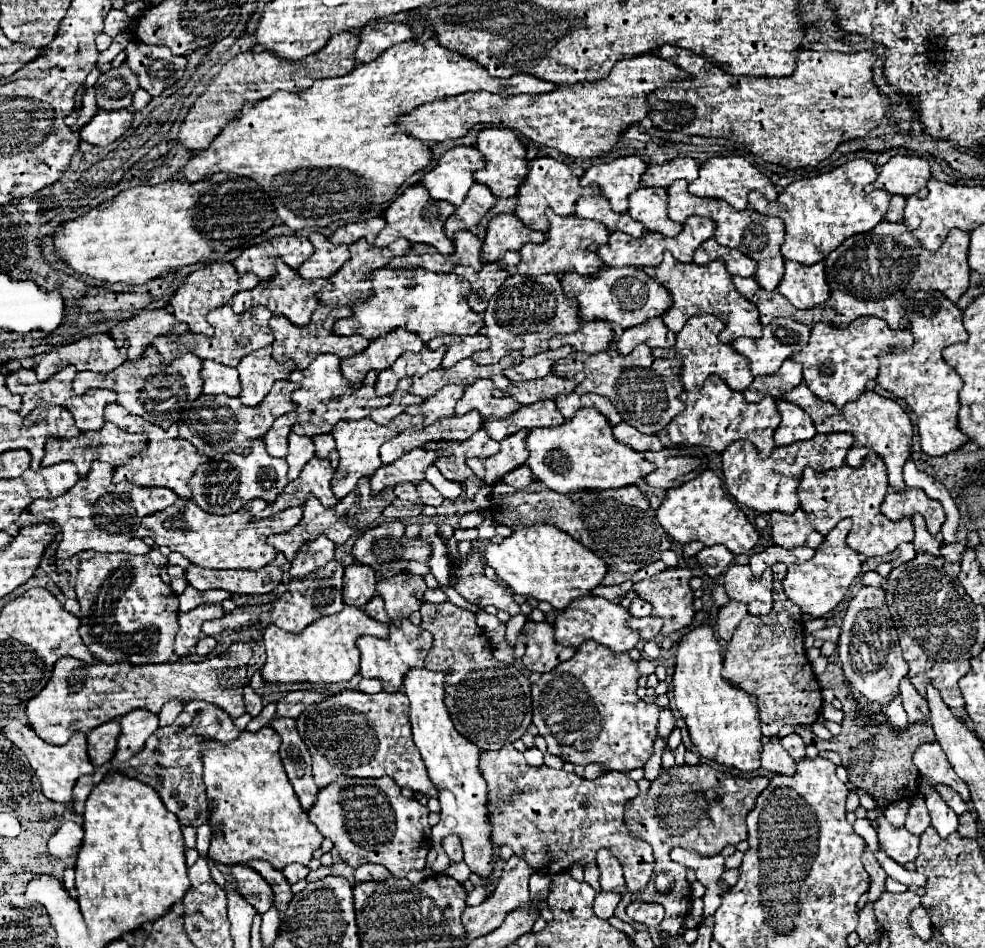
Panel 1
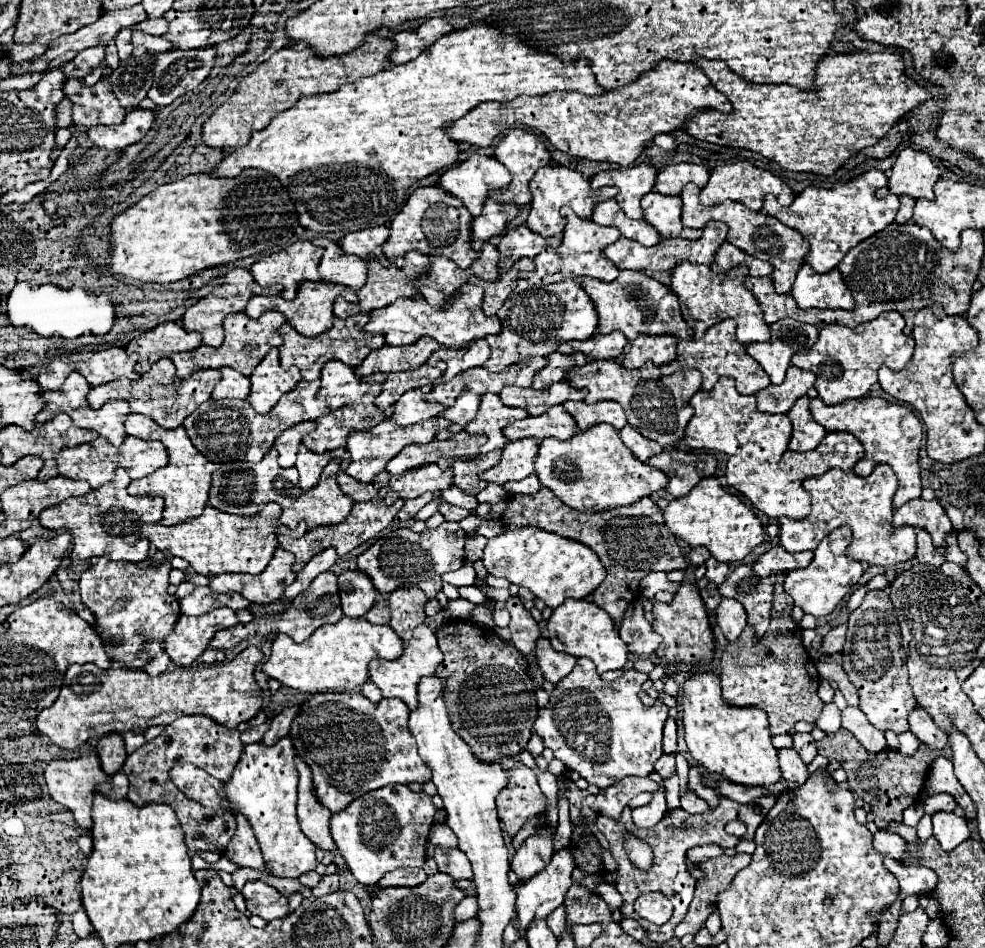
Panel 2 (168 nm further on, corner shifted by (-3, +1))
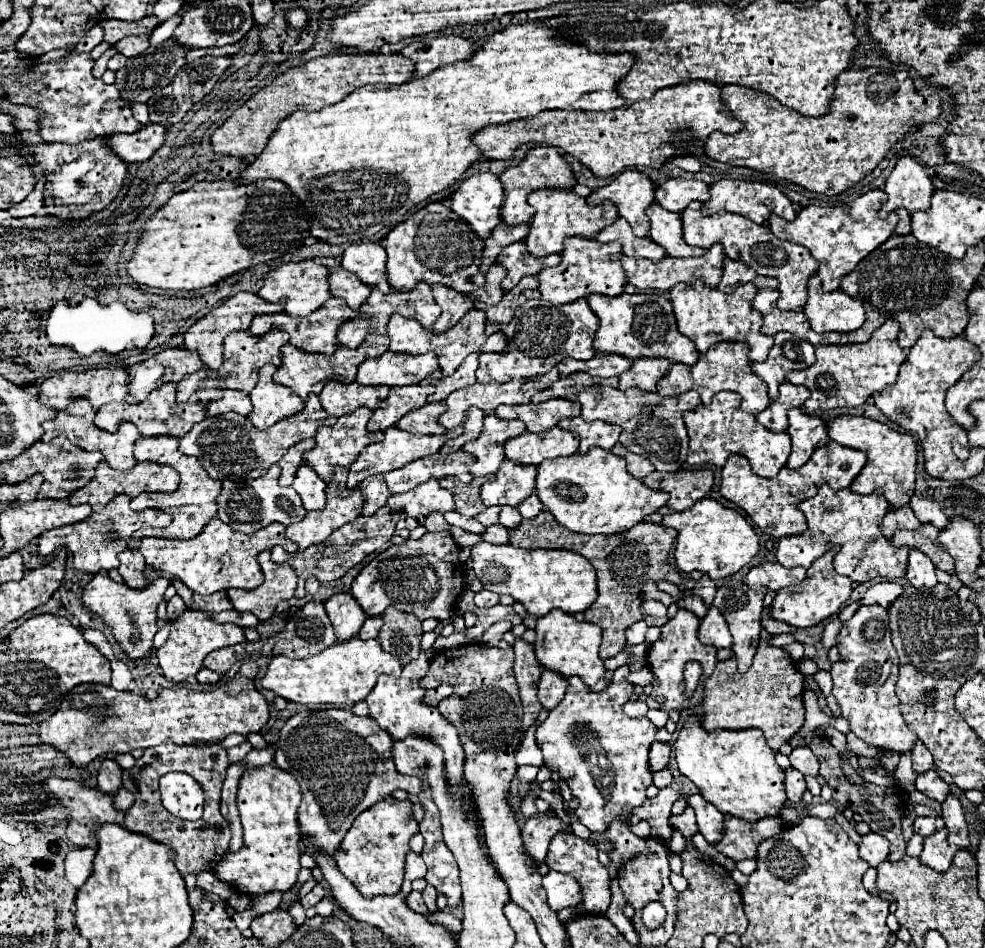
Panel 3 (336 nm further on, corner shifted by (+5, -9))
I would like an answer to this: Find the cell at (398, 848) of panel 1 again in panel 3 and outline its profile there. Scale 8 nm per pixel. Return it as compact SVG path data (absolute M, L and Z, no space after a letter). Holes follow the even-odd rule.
M394 797L374 803L366 809L342 841L342 847L336 855L336 865L342 875L368 899L376 895L396 895L404 881L404 859L410 851L410 837L418 833L418 823L412 819L410 801L398 801Z

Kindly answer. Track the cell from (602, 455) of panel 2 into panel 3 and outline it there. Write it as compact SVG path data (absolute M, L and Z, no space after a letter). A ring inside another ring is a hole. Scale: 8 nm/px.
M600 447L590 449L586 455L548 459L538 467L536 495L560 525L574 533L586 535L618 535L634 525L648 521L648 517L668 503L662 491L650 491L642 481L626 471L624 459Z

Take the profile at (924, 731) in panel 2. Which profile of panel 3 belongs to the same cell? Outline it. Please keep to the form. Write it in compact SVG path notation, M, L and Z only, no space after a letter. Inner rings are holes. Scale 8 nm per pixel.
M916 741L914 749L912 749L912 769L914 769L914 773L920 775L920 773L926 773L926 771L934 769L932 763L934 761L932 761L930 751L926 751L926 747L922 747L922 743Z

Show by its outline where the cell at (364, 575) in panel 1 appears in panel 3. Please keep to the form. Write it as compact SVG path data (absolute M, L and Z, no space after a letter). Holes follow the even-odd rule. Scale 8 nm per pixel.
M338 593L330 597L326 603L326 613L332 621L332 627L336 631L338 641L348 641L354 639L366 621L366 613L362 607L358 607L356 599L350 593Z

